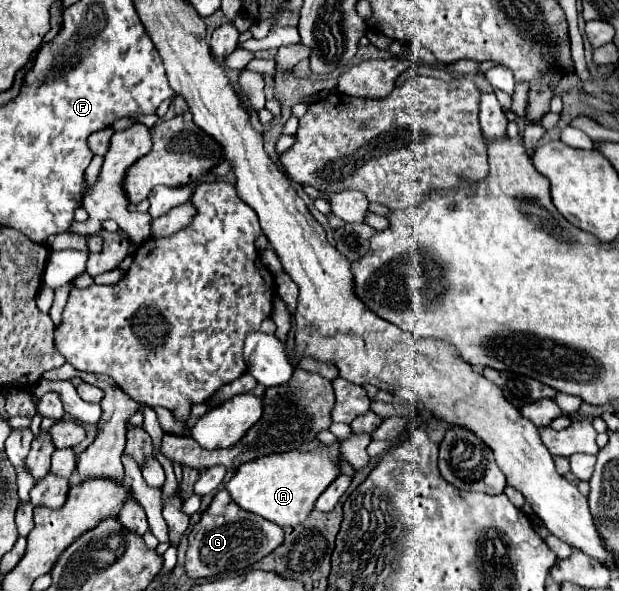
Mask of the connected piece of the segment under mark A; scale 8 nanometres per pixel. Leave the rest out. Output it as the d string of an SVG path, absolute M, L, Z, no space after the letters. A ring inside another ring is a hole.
M340 442L332 446L318 446L314 450L290 450L280 454L268 454L238 468L236 476L226 484L226 490L234 502L278 526L298 526L314 510L316 498L336 480L340 474L342 454Z

